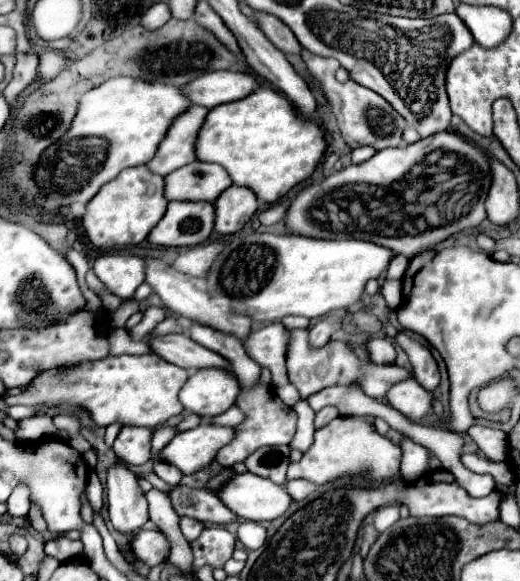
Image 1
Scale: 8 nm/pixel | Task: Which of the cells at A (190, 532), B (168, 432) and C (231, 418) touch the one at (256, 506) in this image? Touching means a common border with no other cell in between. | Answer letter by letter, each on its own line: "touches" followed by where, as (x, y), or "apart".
A: apart
B: apart
C: apart

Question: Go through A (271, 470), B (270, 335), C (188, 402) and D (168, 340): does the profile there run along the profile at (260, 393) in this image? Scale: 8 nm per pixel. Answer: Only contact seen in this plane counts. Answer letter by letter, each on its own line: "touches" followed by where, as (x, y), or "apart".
A: touches (264, 446)
B: touches (279, 397)
C: touches (238, 383)
D: touches (208, 348)

